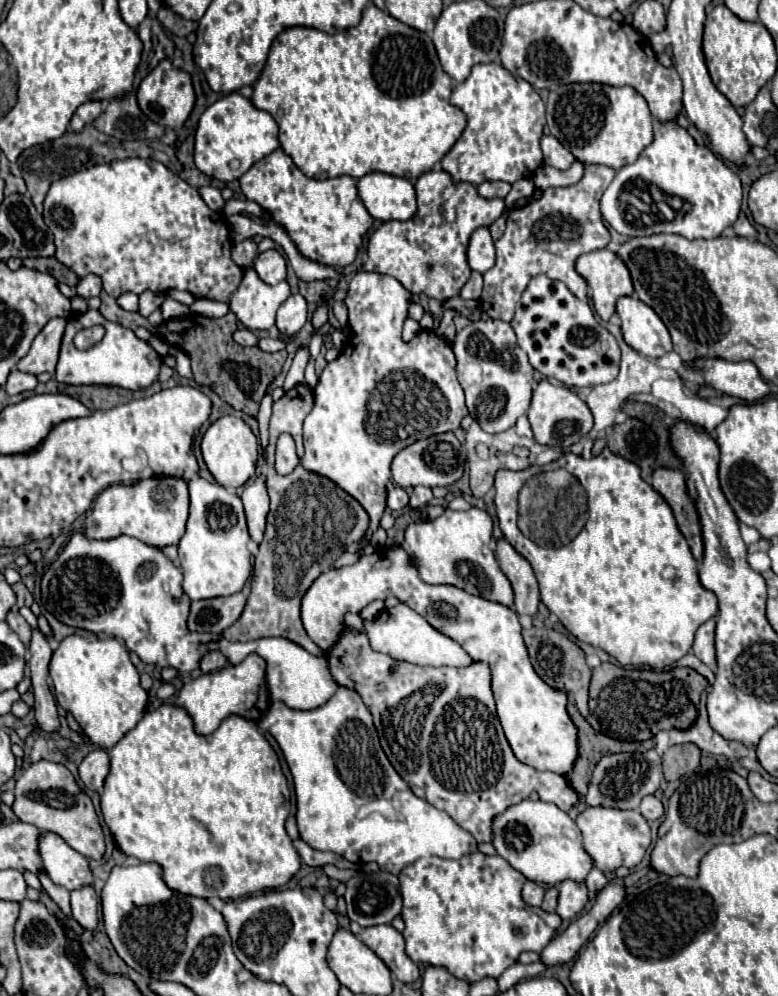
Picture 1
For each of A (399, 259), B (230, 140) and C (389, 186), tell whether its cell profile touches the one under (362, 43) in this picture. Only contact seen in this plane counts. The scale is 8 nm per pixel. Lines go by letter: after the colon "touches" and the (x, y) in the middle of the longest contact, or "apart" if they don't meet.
A: touches (423, 173)
B: touches (272, 117)
C: touches (387, 173)

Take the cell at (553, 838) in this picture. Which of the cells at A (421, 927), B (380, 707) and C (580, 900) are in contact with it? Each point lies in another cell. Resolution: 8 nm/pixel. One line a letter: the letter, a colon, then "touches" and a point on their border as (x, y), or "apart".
A: touches (512, 866)
B: touches (501, 813)
C: touches (572, 881)

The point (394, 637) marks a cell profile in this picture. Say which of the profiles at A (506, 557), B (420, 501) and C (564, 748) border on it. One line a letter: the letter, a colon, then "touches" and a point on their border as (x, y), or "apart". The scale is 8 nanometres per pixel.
A: apart
B: apart
C: touches (438, 630)

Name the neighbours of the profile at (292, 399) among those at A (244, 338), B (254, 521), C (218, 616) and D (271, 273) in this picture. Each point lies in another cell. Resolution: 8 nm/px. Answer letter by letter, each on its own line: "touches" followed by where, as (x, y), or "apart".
A: apart
B: touches (269, 504)
C: touches (238, 616)
D: apart

